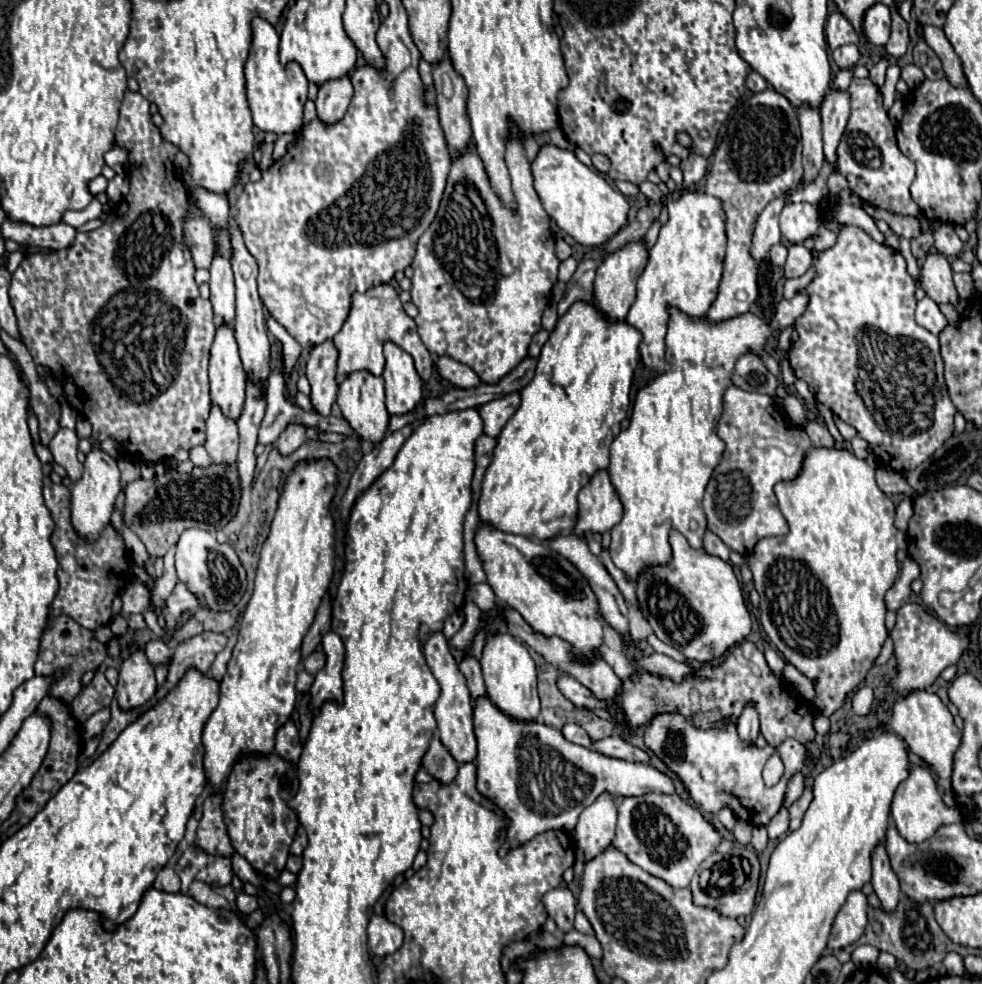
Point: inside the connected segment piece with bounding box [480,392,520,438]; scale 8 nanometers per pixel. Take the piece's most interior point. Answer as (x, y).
(495, 414)

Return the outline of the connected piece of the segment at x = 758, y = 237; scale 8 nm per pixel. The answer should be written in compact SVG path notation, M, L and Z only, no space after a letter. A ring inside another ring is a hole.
M788 190L784 192L780 198L774 198L758 216L756 222L756 230L754 230L754 238L752 238L752 258L756 262L762 262L764 256L768 254L768 250L774 244L780 244L780 228L778 228L778 216L780 210L784 208L786 200L794 194L796 190Z

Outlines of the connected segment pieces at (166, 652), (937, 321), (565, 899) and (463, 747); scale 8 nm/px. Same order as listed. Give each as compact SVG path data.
M150 640L146 644L146 656L156 666L158 662L168 662L172 658L172 652L162 640Z
M928 296L922 298L916 306L916 322L920 326L924 326L926 330L930 330L932 334L938 334L946 324L948 320L944 318L944 314L940 312L938 304L934 300L930 300Z
M554 888L542 898L544 910L556 922L562 932L570 932L574 928L574 912L576 912L576 898L568 888Z
M434 632L428 636L428 640L424 644L424 658L442 688L440 698L434 704L434 716L438 722L440 742L448 748L448 752L452 754L452 758L458 764L472 762L476 758L476 738L474 738L474 726L472 726L472 698L470 698L470 690L464 682L464 676L458 670L456 658L454 658L452 650L448 650L448 638L442 632Z

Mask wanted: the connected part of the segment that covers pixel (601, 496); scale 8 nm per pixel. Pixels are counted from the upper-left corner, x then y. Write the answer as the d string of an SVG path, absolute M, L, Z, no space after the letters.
M598 470L588 486L584 486L578 494L580 502L580 514L574 528L574 534L602 534L616 526L622 518L622 506L620 498L616 494L616 488L612 486L608 470Z

